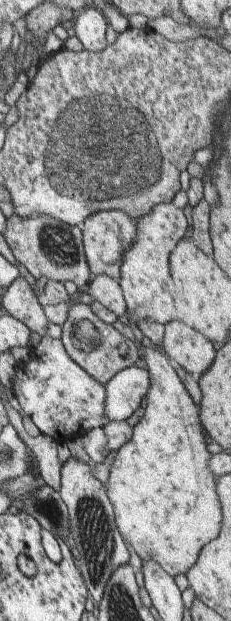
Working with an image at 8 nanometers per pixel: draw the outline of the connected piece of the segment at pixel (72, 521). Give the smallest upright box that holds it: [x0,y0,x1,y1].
[59,457,129,605]

